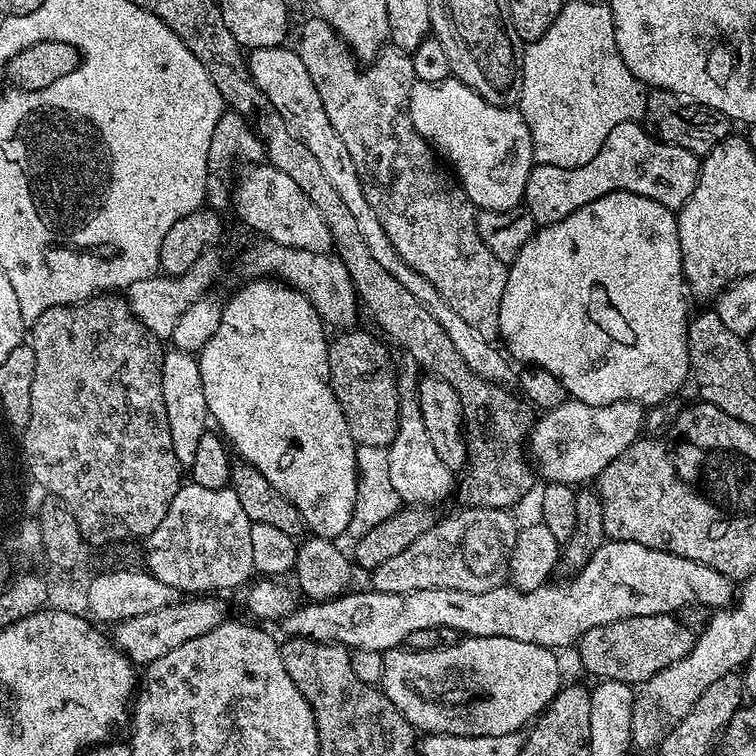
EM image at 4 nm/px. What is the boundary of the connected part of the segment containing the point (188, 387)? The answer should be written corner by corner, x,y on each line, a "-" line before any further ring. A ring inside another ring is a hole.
165,351
162,362
162,394
169,415
170,435
174,442
174,453
181,469
191,469
194,454
198,454
198,442
202,442
210,428
210,417
206,406
206,390
202,386
199,359
191,352

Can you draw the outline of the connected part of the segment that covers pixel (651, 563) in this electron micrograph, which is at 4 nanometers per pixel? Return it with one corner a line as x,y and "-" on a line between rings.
608,540
599,550
591,556
586,562
586,566
582,566
582,570
576,573
571,578
560,578
555,582
549,582
538,590
530,590
529,592
520,592
511,586
501,586
498,588
491,588
485,592
467,592
466,590
414,590
406,594
386,594
385,592
377,592
375,590
367,590
368,592
355,592
349,591
343,596
336,597
335,600
326,600
323,602
304,602
296,606
288,616
282,620
282,625
289,637
293,636
308,636
312,640
325,640
328,644
342,644
349,650
357,648
365,648
366,650
374,650
375,652
388,652
392,648
401,647
408,639
410,634
414,634
414,630
426,630
427,628
452,628
458,634
463,634
465,637
470,636
501,636
502,638
518,638
518,642
534,642
541,644
544,648
551,648
553,650
561,650
567,644
575,645
580,637
584,635
586,630
590,630
594,626
602,626
610,622
618,622
625,620
631,616
663,616
665,614
679,613
682,606
687,604
701,604
706,606
709,610
719,610
727,608
733,603
734,600
734,581
726,574
722,574
718,570
714,570
710,566
706,566
700,560
691,560
690,558
682,558
675,556
669,552
662,550
654,550
642,546
638,542
626,542
625,540

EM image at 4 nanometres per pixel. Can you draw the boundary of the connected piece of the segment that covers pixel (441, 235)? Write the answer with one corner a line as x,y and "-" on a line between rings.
312,14
301,26
300,41
294,44
294,51
302,58
306,70
310,70
310,78
314,78
322,106
326,106
326,118
330,118
334,130
338,130
338,138
346,142
346,150
350,150
350,158
354,158
354,166
358,170
366,202
370,202
375,210
396,253
415,272
426,277
439,290
441,298
458,310
458,314
462,314
462,318
466,318
478,334
499,337
498,310
502,306
502,290
506,290
508,268
480,237
476,225
476,205
464,193
455,175
438,159
432,145
422,138
422,134
418,134
418,130
414,130
408,109
410,90
417,81
411,55
388,46
375,60
362,66
345,40
319,14

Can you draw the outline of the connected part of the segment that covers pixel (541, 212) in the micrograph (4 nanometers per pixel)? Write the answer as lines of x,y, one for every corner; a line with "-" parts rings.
631,120
622,122
622,126
614,126
606,142
602,142
602,150
598,150
586,166
563,168
533,163
522,204
536,219
537,225
558,222
607,192
637,192
662,202
662,206
679,210
694,190
701,157
677,144
668,144
642,125

